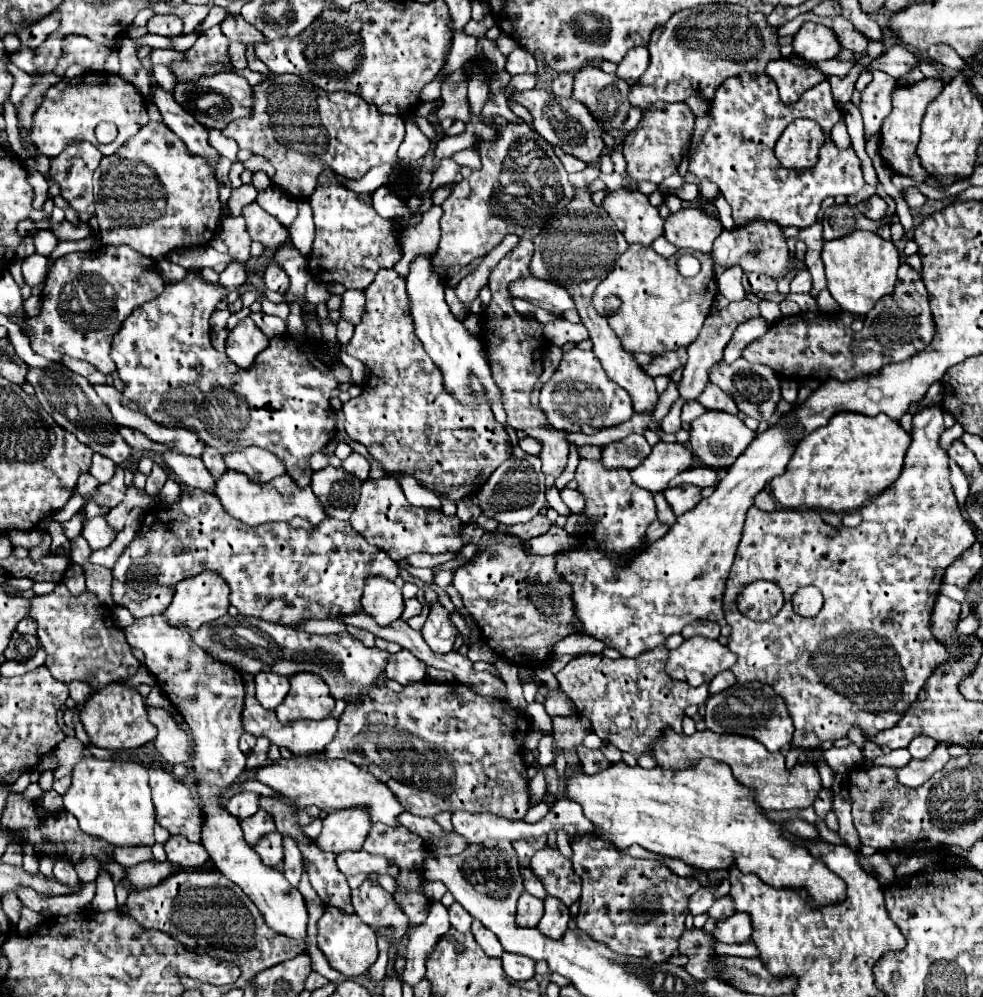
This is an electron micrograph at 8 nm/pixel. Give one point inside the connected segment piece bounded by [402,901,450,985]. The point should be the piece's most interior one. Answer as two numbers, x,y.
423,939

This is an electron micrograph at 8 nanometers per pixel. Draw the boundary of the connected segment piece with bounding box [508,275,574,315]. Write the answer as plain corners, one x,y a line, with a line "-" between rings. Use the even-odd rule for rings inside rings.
532,275
512,281
508,285
508,291
512,291
512,297
530,301
536,307
542,307
554,315
562,315
562,311
574,309
574,301
564,287
544,279
536,279

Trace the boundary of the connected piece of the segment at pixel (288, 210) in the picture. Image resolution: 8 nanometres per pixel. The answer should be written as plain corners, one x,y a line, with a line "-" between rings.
268,187
266,191
260,191
256,203
264,211
268,211
272,217
276,217
286,229
290,229
290,225
296,219
296,213
298,213
298,201
288,197
286,193
282,193
276,187

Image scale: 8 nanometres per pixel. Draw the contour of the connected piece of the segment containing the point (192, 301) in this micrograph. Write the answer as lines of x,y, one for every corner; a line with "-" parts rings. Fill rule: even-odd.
188,271
184,281
168,283
156,301
140,305
140,309
124,321
120,333
116,333
112,341
112,361
124,381
122,403
144,413
158,425
192,429
204,445
218,449
222,455
250,445
262,447
274,453
286,465
286,473
300,489
304,489
310,485
310,477
314,473
310,467
310,457
334,439
334,411
330,407
330,393
351,379
350,369
340,359
340,345
330,345
330,354
318,357
316,347
308,339
278,335
270,339
268,349
256,357
252,367
240,369
210,343
210,315
220,303
222,293
222,287
204,283
198,273
-
316,361
329,362
329,369
320,371

